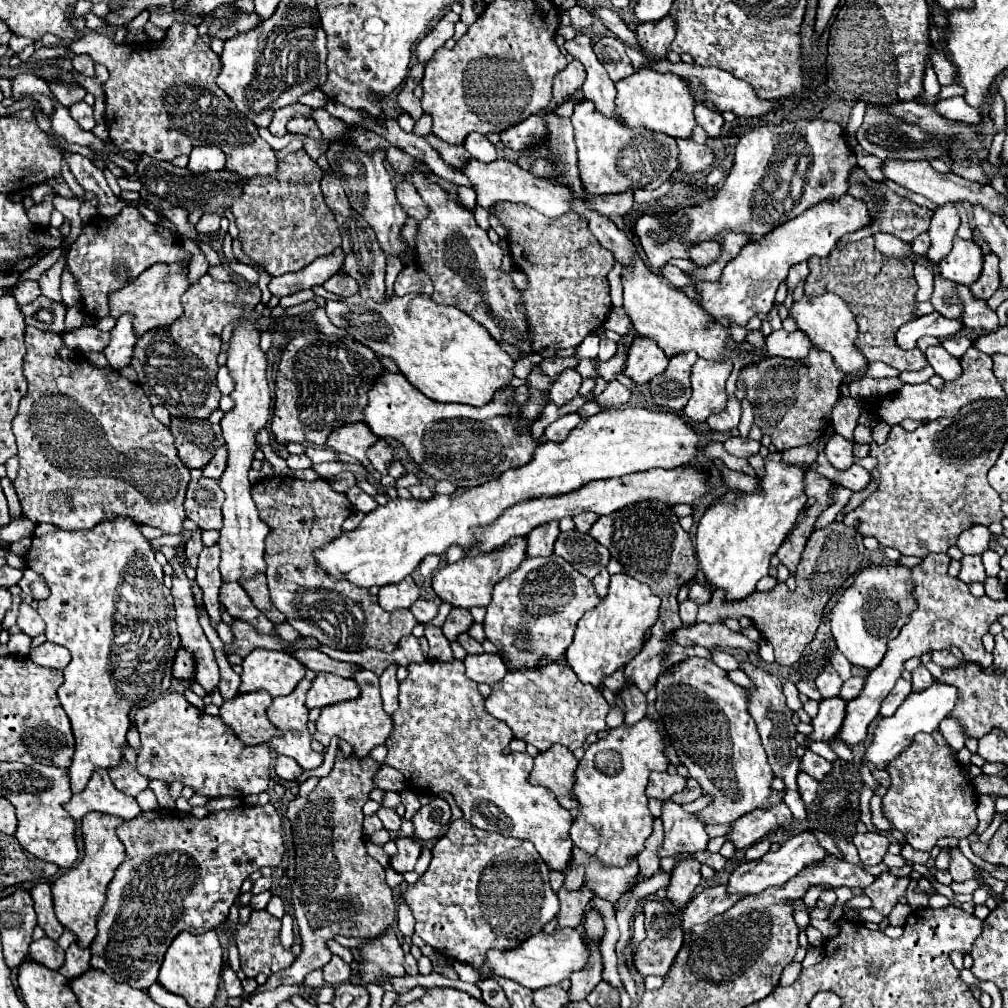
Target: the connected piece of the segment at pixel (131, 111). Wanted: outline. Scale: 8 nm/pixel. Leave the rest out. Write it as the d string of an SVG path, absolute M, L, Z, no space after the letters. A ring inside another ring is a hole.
M172 23L168 37L162 41L144 43L114 43L112 37L86 31L80 39L70 41L72 53L88 53L94 63L106 65L110 79L106 81L106 125L110 129L110 139L116 143L118 151L148 153L160 161L172 161L174 157L188 155L196 145L216 145L226 153L226 169L250 179L256 175L274 177L278 171L276 151L260 139L256 125L242 115L232 99L216 85L216 77L222 69L220 55L216 55L210 45L198 35L196 27L190 23Z

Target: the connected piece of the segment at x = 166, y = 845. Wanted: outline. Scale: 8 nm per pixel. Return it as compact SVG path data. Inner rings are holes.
M266 803L264 807L240 805L230 811L210 813L204 819L196 819L190 813L182 813L178 809L158 809L122 823L116 833L126 847L126 859L108 885L108 901L98 915L98 935L90 945L90 965L104 971L106 975L112 975L112 979L120 983L124 981L130 987L142 991L146 991L158 979L164 949L168 949L176 933L184 929L192 933L216 929L220 923L226 921L230 907L240 895L240 885L244 883L244 879L266 865L276 867L284 855L282 821L270 803ZM190 911L200 913L204 921L200 925L188 923Z

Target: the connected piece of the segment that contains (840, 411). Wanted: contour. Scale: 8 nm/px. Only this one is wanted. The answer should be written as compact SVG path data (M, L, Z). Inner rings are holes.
M846 397L846 401L838 401L832 409L832 425L836 429L836 433L844 435L846 439L854 439L852 431L856 427L856 419L860 415L860 407L858 401L854 397Z

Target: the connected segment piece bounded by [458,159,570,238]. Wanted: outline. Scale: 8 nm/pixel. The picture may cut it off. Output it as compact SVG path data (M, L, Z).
M468 159L460 169L462 175L466 175L472 183L472 189L478 195L478 205L487 211L491 227L497 232L501 238L507 238L507 231L504 229L499 220L493 220L494 217L490 214L490 209L496 201L512 201L512 203L524 203L536 211L540 211L546 217L560 217L562 213L570 211L568 209L568 189L560 187L560 185L552 185L550 181L538 179L532 173L520 169L514 163L508 163L504 159L496 159L492 163L482 163L476 159Z

